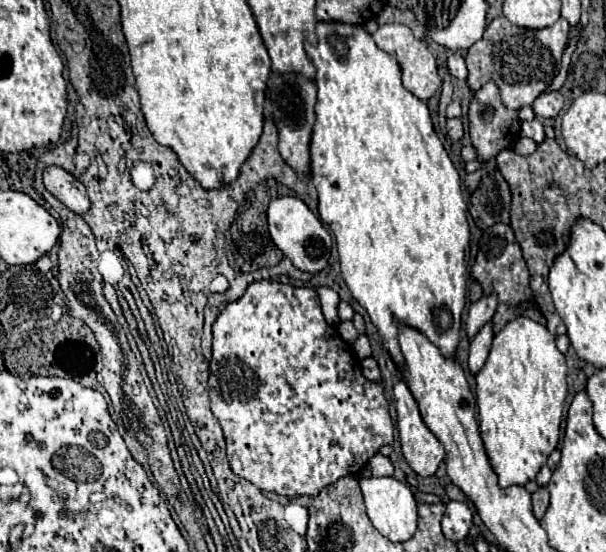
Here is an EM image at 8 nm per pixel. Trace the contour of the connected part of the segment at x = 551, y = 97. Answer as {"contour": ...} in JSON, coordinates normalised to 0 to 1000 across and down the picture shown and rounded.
{"contour":[[[899,167],[880,185],[880,203],[889,214],[916,214],[929,196],[929,174],[922,167]]]}

